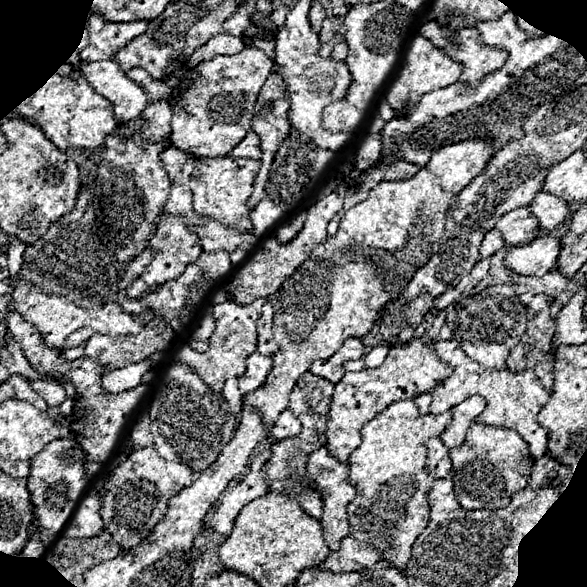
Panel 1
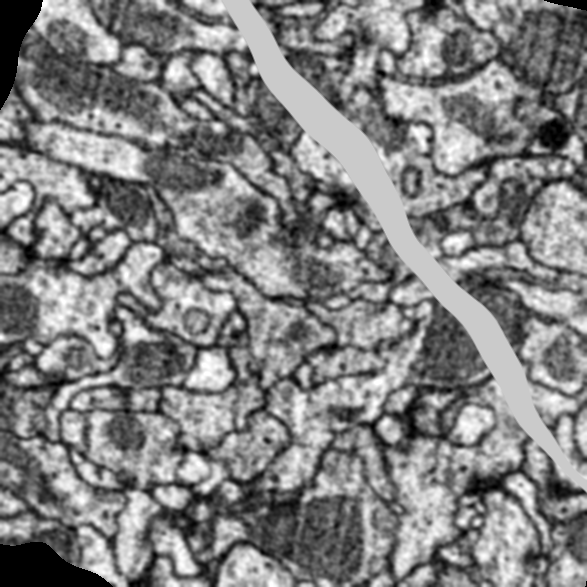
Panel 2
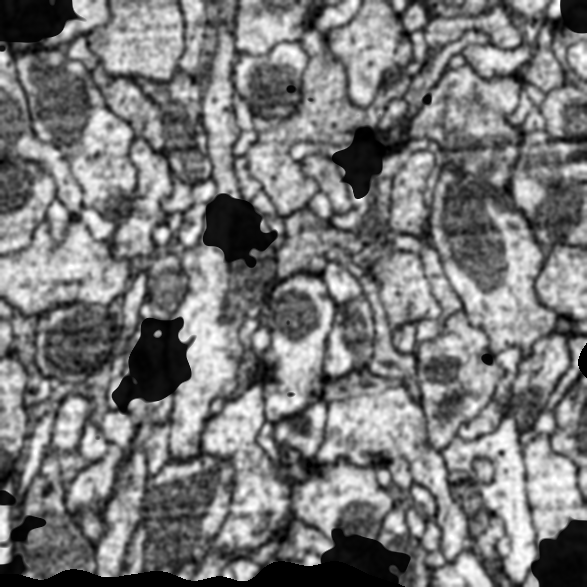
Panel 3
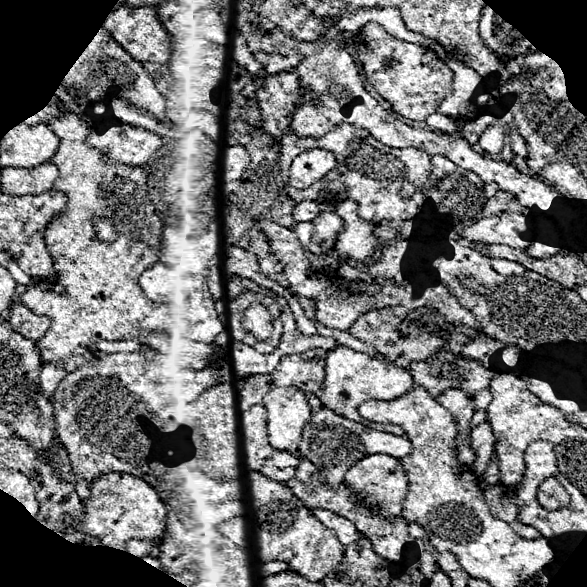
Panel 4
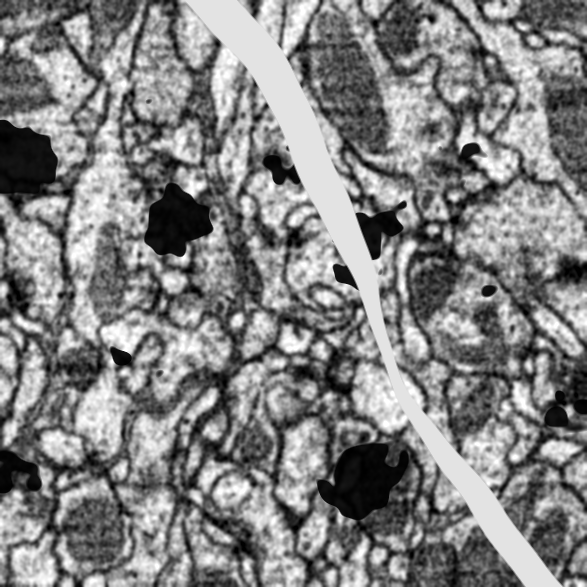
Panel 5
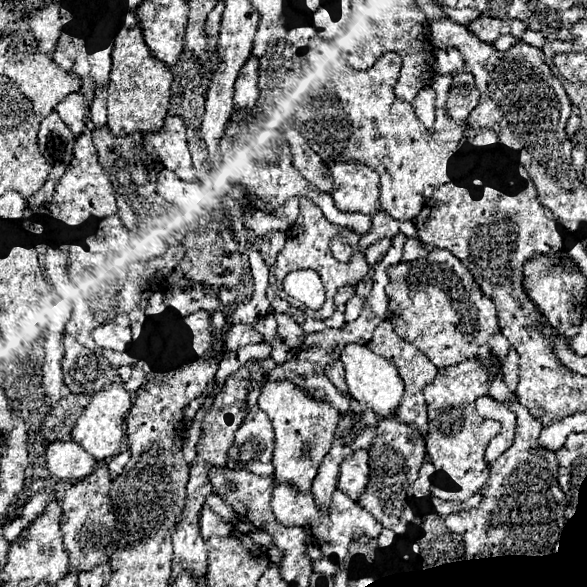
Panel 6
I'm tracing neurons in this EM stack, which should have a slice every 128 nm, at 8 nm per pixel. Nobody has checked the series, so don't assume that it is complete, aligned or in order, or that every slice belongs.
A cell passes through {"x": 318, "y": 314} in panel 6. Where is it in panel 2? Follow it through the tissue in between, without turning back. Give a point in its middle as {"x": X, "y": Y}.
{"x": 329, "y": 363}

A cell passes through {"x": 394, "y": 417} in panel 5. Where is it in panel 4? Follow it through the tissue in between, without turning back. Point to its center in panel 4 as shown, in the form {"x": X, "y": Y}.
{"x": 289, "y": 414}

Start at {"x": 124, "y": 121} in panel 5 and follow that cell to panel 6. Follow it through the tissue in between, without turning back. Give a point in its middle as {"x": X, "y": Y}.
{"x": 99, "y": 106}

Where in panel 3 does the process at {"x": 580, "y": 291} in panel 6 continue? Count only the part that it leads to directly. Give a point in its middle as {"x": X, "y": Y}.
{"x": 565, "y": 203}

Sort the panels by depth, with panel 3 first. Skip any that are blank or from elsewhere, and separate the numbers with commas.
3, 1, 2, 4, 6, 5

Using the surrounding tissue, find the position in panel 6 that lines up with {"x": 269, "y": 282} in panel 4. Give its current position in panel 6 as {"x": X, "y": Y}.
{"x": 266, "y": 275}

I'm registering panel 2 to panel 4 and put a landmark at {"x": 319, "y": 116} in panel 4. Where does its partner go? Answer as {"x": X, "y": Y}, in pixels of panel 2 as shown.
{"x": 448, "y": 139}

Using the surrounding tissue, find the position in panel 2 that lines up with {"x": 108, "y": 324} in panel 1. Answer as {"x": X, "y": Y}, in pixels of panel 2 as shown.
{"x": 374, "y": 491}

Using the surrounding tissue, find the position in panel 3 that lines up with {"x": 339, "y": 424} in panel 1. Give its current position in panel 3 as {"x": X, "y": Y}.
{"x": 158, "y": 167}

